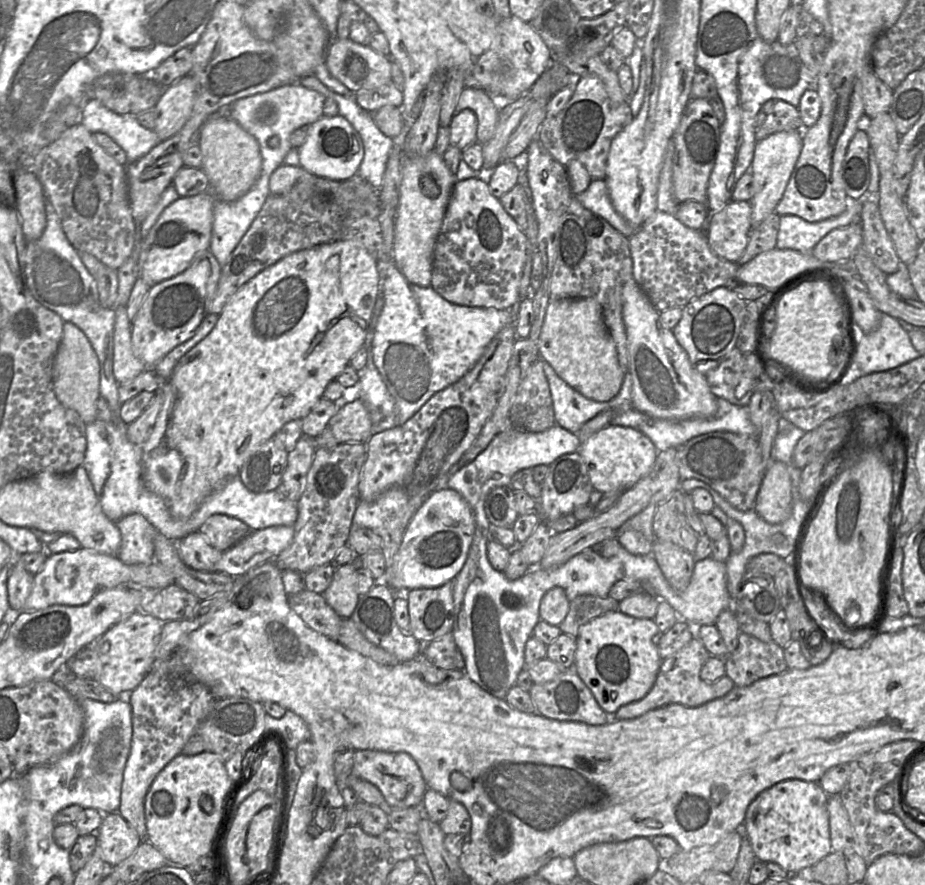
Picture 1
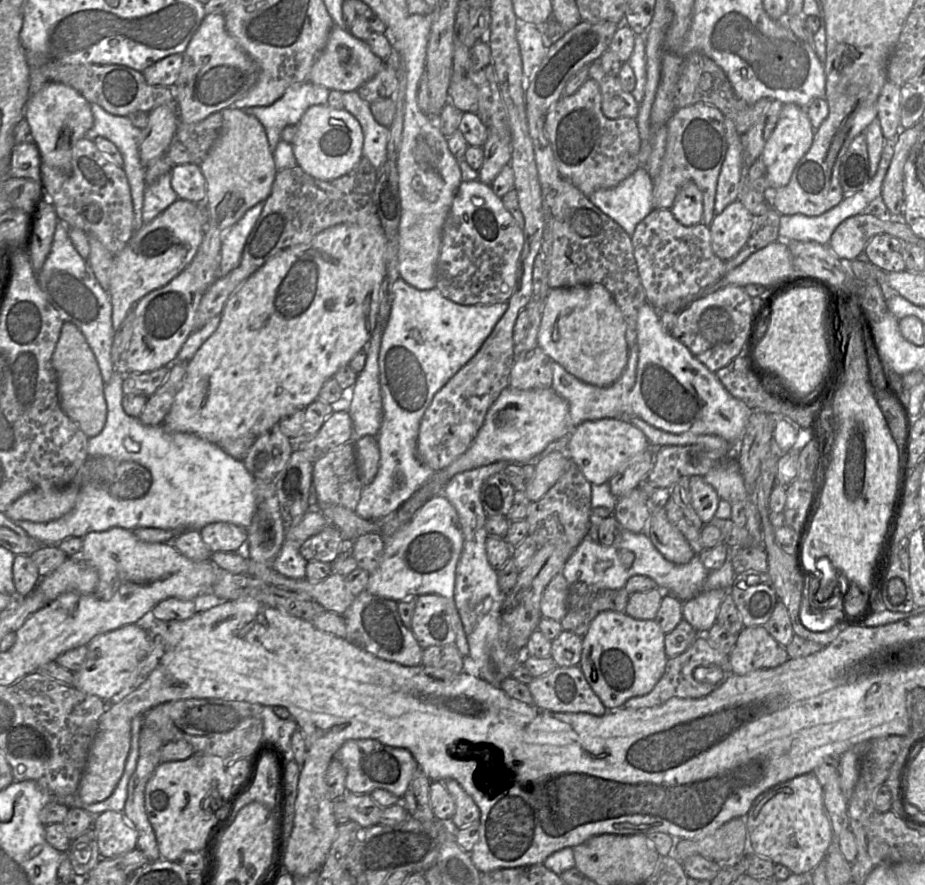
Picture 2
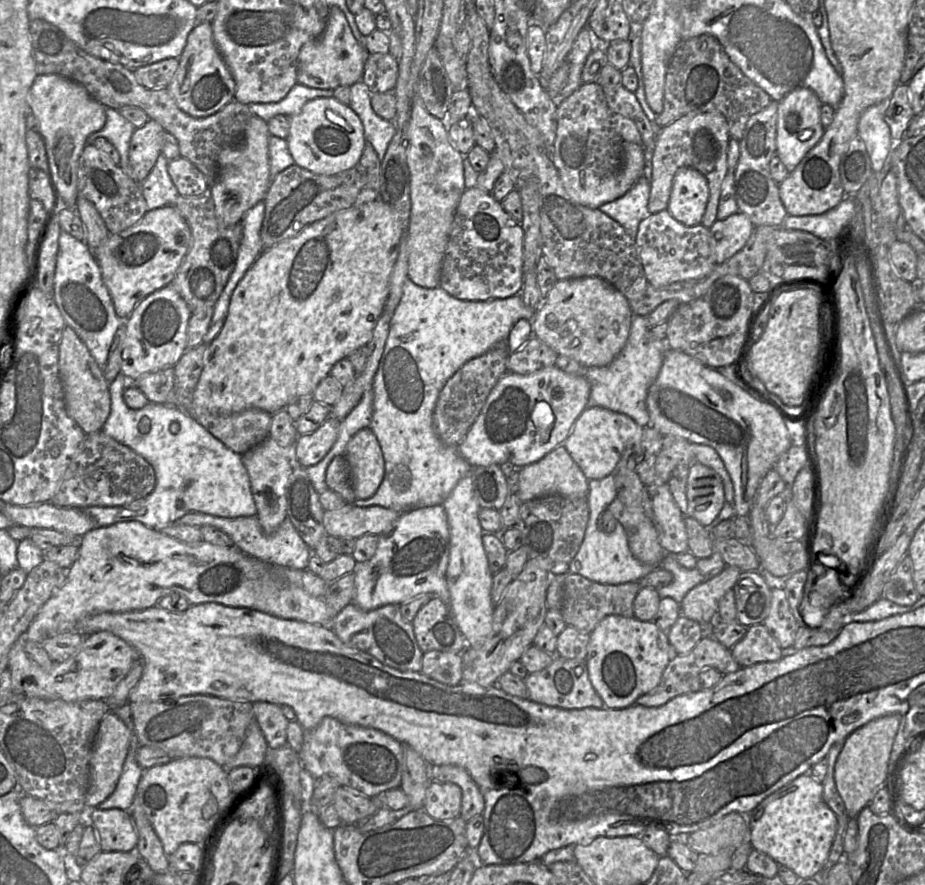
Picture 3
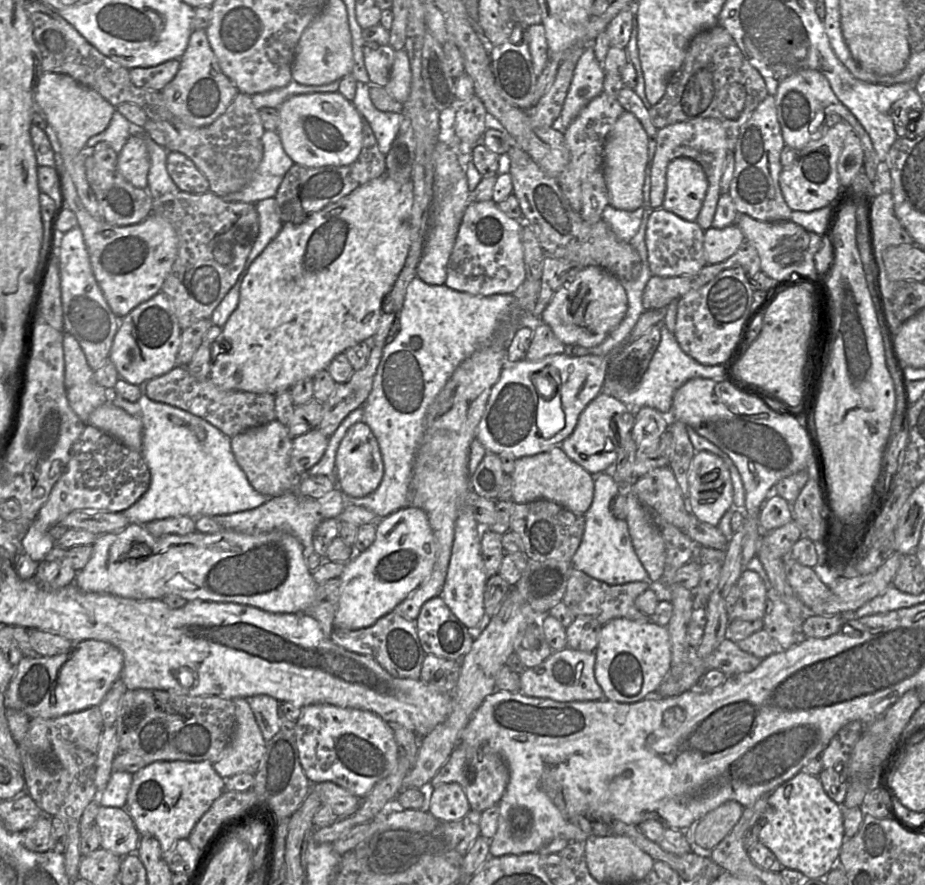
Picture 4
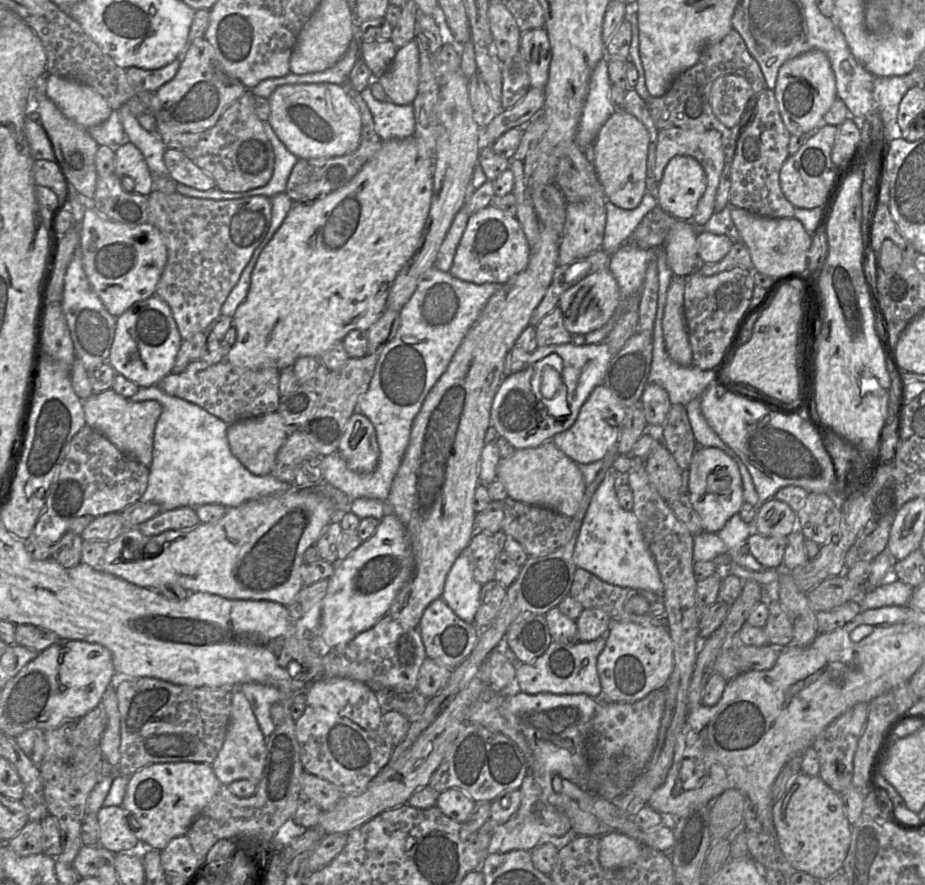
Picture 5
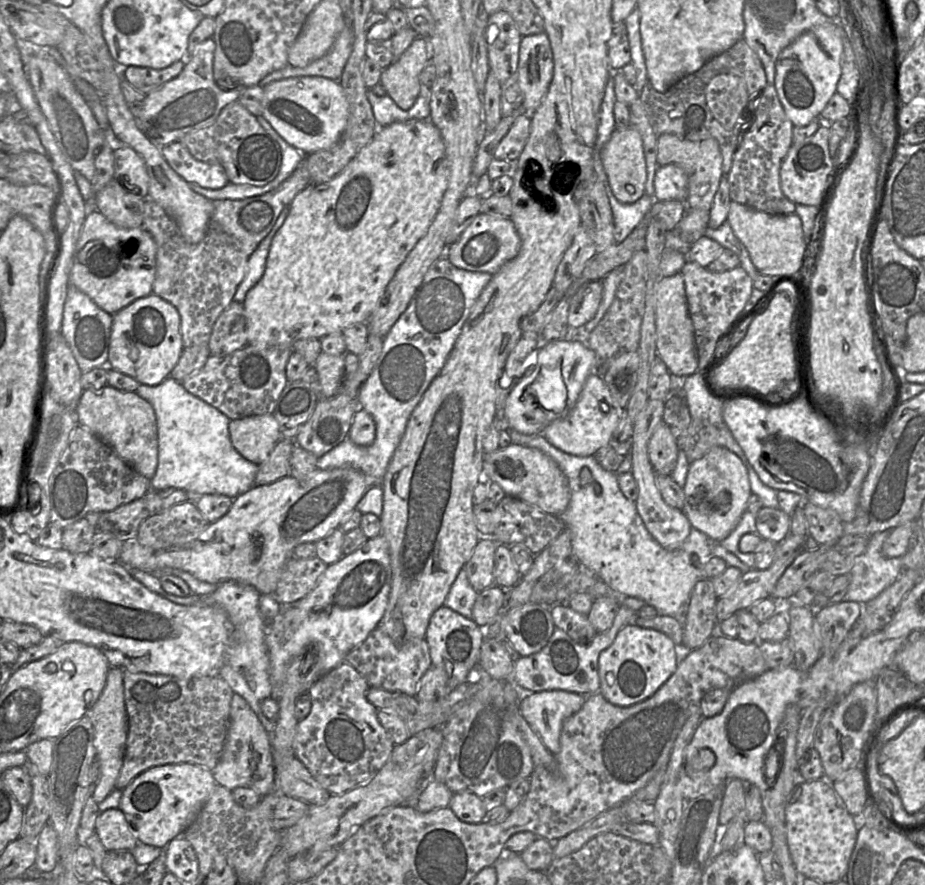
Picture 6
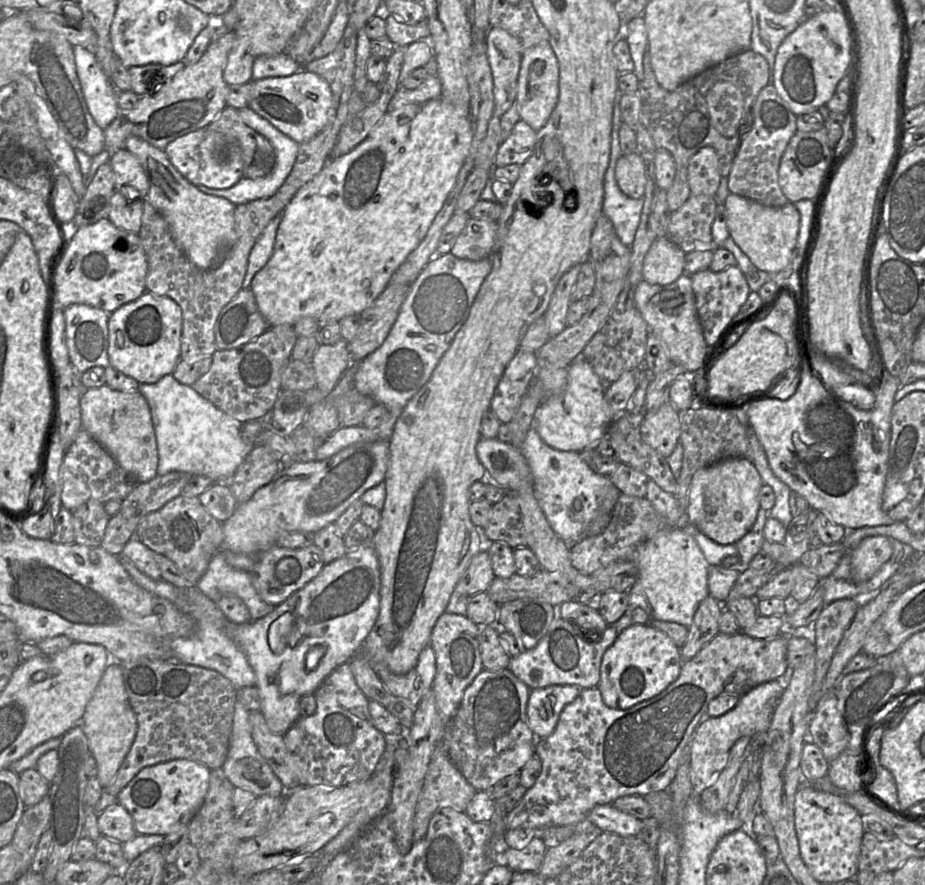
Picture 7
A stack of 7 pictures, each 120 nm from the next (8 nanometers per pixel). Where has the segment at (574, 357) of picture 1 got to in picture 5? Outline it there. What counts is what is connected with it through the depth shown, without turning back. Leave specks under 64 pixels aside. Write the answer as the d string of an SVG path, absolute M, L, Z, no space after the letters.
M609 269L588 275L566 290L558 303L565 328L571 335L587 334L603 327L620 304L620 289Z

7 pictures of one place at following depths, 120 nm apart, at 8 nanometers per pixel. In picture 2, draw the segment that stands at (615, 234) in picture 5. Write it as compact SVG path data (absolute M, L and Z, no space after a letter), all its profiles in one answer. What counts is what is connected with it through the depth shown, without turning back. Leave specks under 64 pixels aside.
M638 167L615 187L599 189L588 199L632 238L637 225L654 209L653 179L644 167Z

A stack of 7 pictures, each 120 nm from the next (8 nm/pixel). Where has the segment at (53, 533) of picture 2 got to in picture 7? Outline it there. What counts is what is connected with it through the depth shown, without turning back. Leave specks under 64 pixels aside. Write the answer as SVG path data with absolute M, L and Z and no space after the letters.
M171 374L165 375L154 384L139 384L138 391L146 399L150 408L158 450L157 475L163 476L177 471L192 476L206 476L215 483L228 482L255 446L246 444L242 440L243 422L221 411L191 386L179 383Z

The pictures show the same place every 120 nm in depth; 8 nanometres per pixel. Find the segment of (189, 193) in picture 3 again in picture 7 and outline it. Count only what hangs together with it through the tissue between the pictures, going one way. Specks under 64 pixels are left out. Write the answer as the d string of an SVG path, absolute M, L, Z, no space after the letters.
M200 128L171 141L164 148L177 171L195 186L227 189L243 178L242 150L237 139Z

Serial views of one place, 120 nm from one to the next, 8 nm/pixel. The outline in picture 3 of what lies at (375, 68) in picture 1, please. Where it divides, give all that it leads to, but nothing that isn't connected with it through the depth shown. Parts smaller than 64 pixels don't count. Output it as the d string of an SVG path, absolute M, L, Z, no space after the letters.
M329 8L327 26L318 38L305 43L298 56L297 82L316 89L351 86L362 79L369 52L354 37L343 11Z

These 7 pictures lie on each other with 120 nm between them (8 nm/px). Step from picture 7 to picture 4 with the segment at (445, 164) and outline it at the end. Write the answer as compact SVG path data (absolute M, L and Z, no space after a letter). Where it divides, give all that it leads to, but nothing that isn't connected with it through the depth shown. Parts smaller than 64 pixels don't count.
M385 174L358 187L339 201L329 204L313 213L301 224L284 223L279 233L270 241L260 255L252 262L240 286L237 308L232 312L222 328L225 351L213 359L211 346L211 370L209 379L219 388L253 393L276 394L290 390L291 386L304 378L314 378L321 370L327 370L332 359L344 353L348 348L362 341L370 341L379 328L381 308L384 298L392 290L395 281L405 263L410 243L410 215L413 206L413 183L398 183Z

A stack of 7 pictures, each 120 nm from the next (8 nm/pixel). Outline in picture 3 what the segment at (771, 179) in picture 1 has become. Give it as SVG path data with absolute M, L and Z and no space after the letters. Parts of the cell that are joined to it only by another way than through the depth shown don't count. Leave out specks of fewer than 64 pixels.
M800 88L788 93L778 105L776 155L789 172L792 172L802 158L821 140L825 128L821 122L822 102L814 91Z

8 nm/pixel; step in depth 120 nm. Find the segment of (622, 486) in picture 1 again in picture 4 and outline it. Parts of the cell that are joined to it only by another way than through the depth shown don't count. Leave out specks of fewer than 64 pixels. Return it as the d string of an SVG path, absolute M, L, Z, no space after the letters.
M602 391L585 407L579 416L574 431L560 444L560 446L571 460L579 464L590 474L603 473L603 471L612 468L615 464L619 453L620 443L625 436L631 436L634 421L635 415L628 411L624 403Z

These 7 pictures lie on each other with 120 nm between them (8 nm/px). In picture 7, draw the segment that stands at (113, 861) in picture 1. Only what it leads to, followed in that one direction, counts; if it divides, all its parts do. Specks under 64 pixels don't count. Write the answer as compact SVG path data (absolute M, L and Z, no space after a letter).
M119 803L112 804L102 813L98 813L98 828L101 835L120 844L137 835L131 815Z

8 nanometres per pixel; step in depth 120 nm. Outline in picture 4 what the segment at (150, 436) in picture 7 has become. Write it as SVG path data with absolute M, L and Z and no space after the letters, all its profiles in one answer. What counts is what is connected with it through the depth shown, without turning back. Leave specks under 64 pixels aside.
M107 401L89 416L88 425L97 427L118 439L127 447L141 452L143 425L140 419Z

